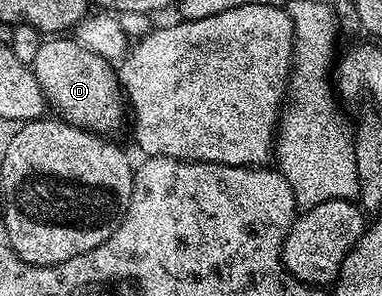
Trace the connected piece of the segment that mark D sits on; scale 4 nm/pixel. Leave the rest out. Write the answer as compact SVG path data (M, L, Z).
M46 37L35 53L31 69L45 93L48 109L60 121L82 126L102 136L112 135L112 130L119 129L124 118L126 121L127 102L114 63L89 51L72 37Z

